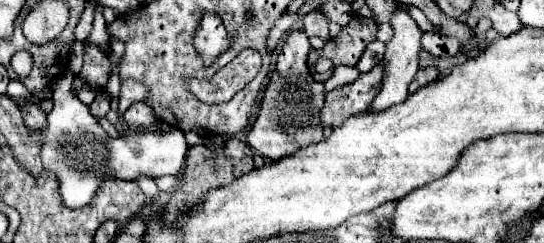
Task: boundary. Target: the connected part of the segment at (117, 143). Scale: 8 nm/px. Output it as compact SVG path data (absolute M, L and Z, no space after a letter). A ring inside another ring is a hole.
M65 71L52 81L53 109L47 115L49 127L39 131L45 139L41 147L43 167L53 171L59 177L59 191L63 203L71 209L85 207L91 197L101 187L103 179L113 177L121 181L135 181L139 173L147 177L163 177L163 175L177 175L187 157L187 141L181 129L169 129L167 133L161 131L129 131L123 137L111 139L99 121L89 113L89 107L83 105L75 93L71 93L75 75Z

